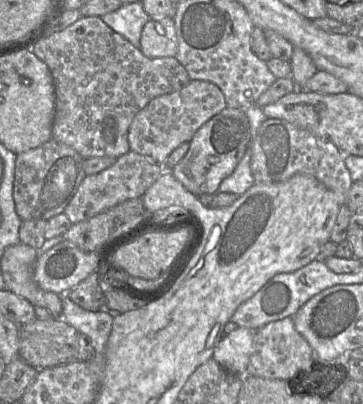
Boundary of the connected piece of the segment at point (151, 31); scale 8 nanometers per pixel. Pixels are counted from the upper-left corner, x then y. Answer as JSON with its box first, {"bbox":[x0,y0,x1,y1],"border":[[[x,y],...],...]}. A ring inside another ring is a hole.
{"bbox":[140,18,178,58],"border":[[[150,18],[143,27],[140,51],[147,58],[175,57],[178,39],[172,18]]]}

